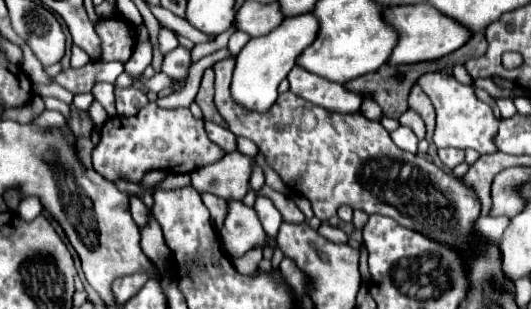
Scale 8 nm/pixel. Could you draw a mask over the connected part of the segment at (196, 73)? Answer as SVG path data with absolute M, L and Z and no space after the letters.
M223 48L215 53L206 56L199 61L193 63L189 69L188 78L185 82L185 87L179 92L173 92L167 97L158 98L156 103L162 108L178 108L189 107L195 100L198 93L200 83L207 68L212 67L216 61L227 59L230 57L228 48Z

